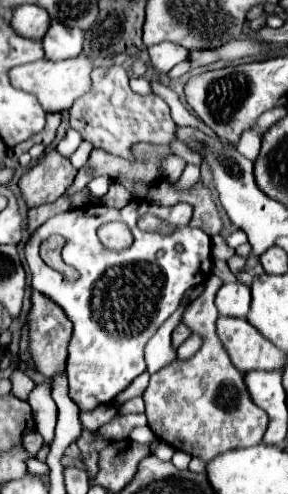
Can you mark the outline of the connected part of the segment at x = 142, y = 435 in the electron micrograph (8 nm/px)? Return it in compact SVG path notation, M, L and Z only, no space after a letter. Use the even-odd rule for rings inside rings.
M137 427L137 429L131 431L131 439L133 439L133 441L139 441L139 443L151 443L151 441L155 441L157 437L153 435L153 431L151 431L149 427Z

